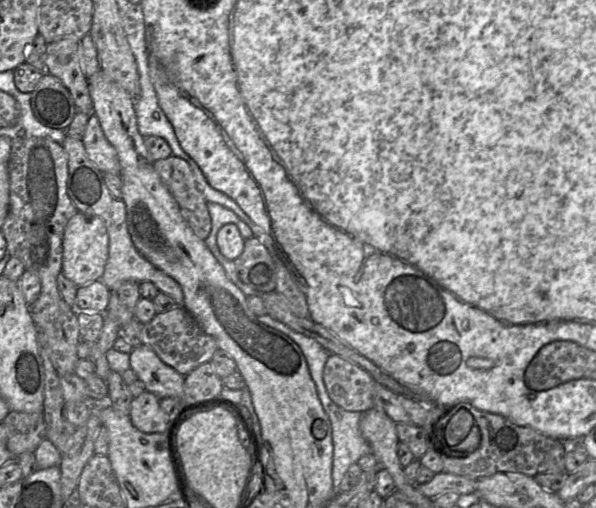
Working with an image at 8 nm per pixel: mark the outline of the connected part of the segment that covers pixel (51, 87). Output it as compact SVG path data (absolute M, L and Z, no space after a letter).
M49 73L42 76L31 92L30 105L37 120L54 129L67 129L76 113L69 90Z

